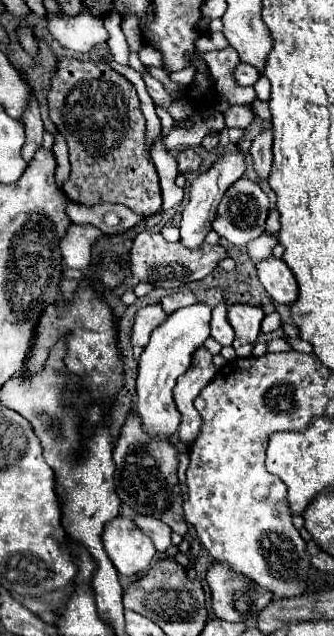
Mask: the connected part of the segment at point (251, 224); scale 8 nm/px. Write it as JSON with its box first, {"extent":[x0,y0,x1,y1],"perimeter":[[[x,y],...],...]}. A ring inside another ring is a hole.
{"extent":[212,179,270,247],"perimeter":[[[240,179],[240,181],[236,181],[232,185],[232,189],[228,189],[228,193],[224,195],[224,201],[220,201],[216,221],[212,221],[212,229],[220,237],[224,237],[228,243],[244,247],[246,243],[250,243],[252,239],[256,239],[256,237],[260,237],[264,233],[268,207],[270,207],[268,197],[260,189],[260,185],[250,181],[250,179]]]}

